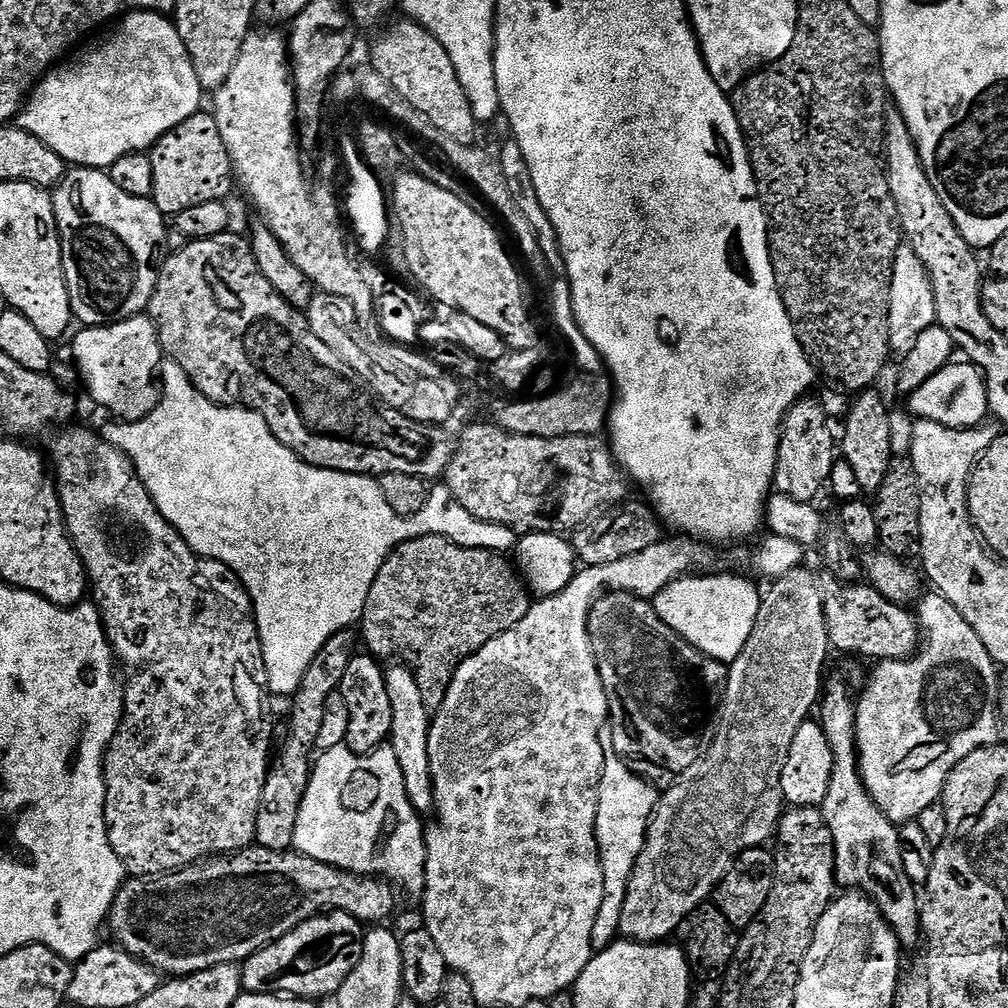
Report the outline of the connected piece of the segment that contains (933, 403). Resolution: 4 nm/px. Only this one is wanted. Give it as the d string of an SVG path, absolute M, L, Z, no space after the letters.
M949 362L942 371L934 374L934 378L930 378L930 382L922 382L922 386L907 397L906 408L913 417L961 430L981 427L984 419L989 419L988 386L980 369L971 362L956 363Z

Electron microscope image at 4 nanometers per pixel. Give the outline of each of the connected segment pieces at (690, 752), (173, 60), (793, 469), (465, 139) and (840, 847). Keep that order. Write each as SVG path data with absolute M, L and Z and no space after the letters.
M619 590L611 593L612 600L601 599L598 606L593 607L592 615L588 621L588 633L592 636L592 649L598 662L598 672L602 678L602 684L608 695L608 718L610 727L614 734L614 750L618 758L630 771L636 773L643 780L660 790L667 790L683 776L697 762L701 760L710 750L710 746L716 737L716 723L720 721L720 711L724 705L724 695L728 685L729 665L722 660L716 660L712 656L707 656L702 650L698 650L690 642L683 640L678 633L656 613L655 607L643 596L633 596L631 592L621 592Z
M130 12L116 26L116 33L97 48L82 53L77 60L57 63L32 89L20 110L19 128L34 134L38 142L72 166L107 170L127 152L147 153L166 133L201 111L198 74L194 74L175 23L158 12Z
M805 398L794 405L786 414L780 430L778 462L776 463L776 492L794 498L794 502L811 504L820 491L825 491L830 470L838 459L838 436L832 433L830 417L819 399Z
M404 18L401 24L384 32L372 44L372 60L370 66L390 82L414 110L422 110L442 134L450 134L454 142L475 145L478 122L474 118L474 110L470 110L470 98L466 98L466 90L462 90L462 82L458 82L458 74L454 70L454 62L450 62L450 54L421 24L411 18Z
M831 680L823 685L818 719L826 730L826 738L834 754L830 794L824 799L822 811L830 826L836 851L836 882L848 890L859 889L863 895L871 898L879 906L885 922L896 933L896 939L905 949L912 948L922 940L921 901L918 899L917 885L906 874L906 866L902 866L900 828L888 821L860 777L860 758L856 755L857 701L854 696L852 700L852 692L846 681Z

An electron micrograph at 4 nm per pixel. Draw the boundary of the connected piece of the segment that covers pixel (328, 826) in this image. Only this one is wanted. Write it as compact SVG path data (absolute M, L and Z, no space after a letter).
M339 744L334 750L326 750L315 757L306 794L298 810L292 848L302 856L329 864L334 870L383 878L396 886L401 884L410 895L419 897L424 890L426 866L426 828L420 825L420 820L421 813L408 801L406 782L402 782L402 766L398 766L398 758L391 746L381 746L367 756L359 756Z

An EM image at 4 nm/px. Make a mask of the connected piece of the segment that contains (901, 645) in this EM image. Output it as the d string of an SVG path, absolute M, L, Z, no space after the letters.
M833 581L829 585L824 588L823 610L826 614L829 645L835 651L838 649L864 658L874 658L878 662L908 660L919 651L922 630L909 609L887 599L876 588L862 582L846 584Z

